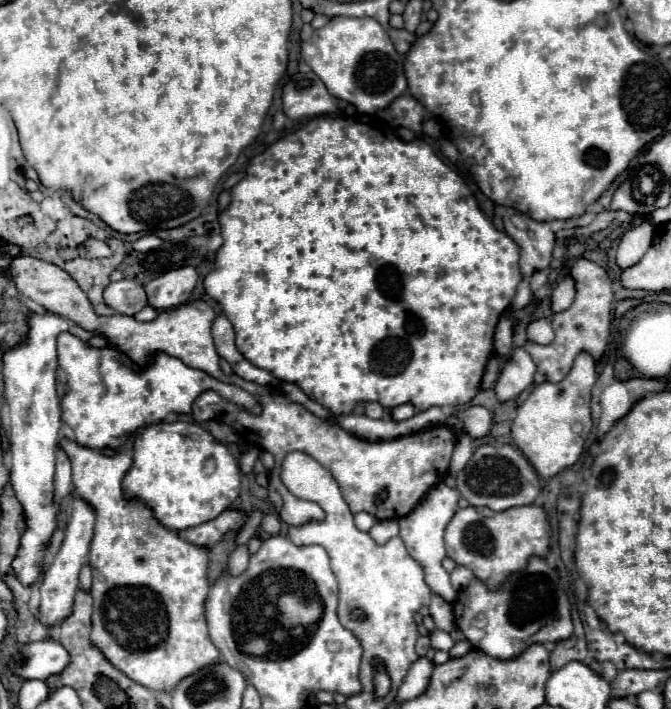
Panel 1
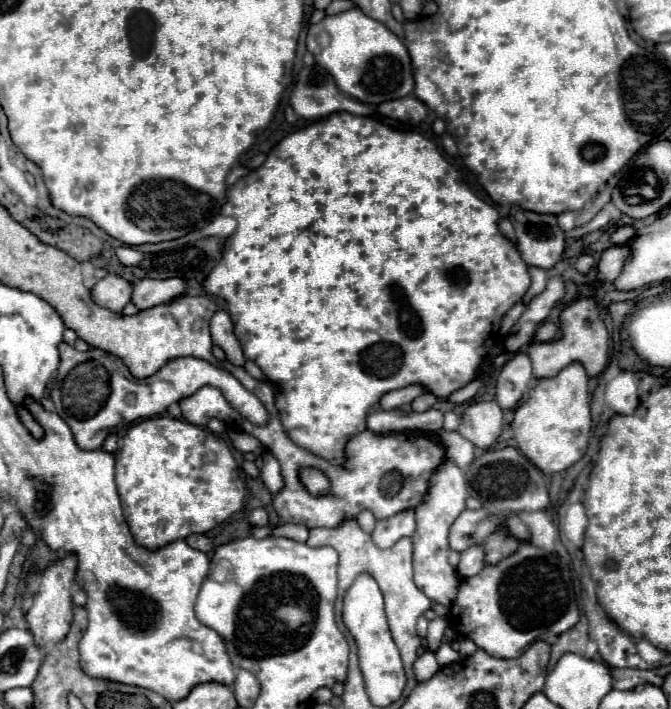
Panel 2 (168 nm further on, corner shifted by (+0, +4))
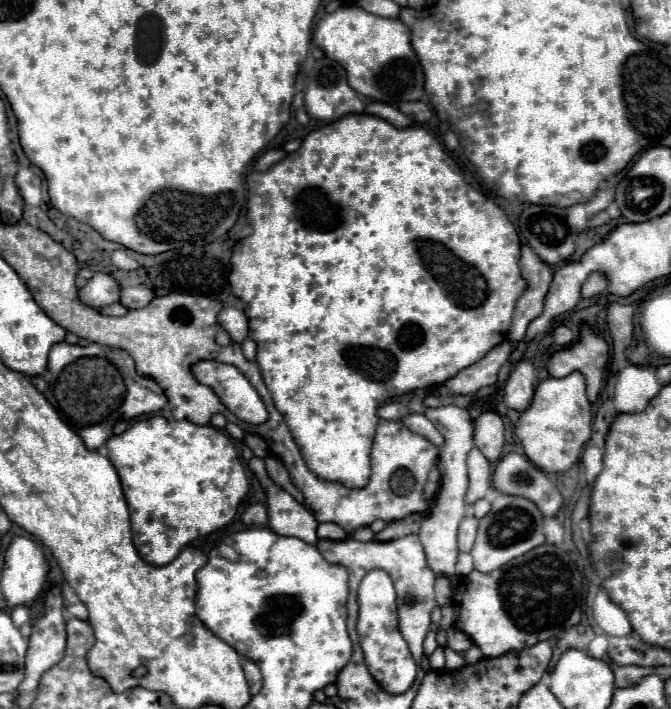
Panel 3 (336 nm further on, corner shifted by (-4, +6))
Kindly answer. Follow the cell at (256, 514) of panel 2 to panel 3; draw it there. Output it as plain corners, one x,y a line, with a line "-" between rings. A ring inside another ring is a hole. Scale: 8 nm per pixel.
252,504
242,514
242,522
246,526
264,526
268,522
268,510
264,504

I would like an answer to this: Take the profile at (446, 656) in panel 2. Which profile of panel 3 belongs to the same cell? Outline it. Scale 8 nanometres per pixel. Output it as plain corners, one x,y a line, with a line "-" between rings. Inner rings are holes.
448,628
448,646
454,650
454,652
458,652
458,654
464,654
470,646
472,646
472,642
470,642
470,638
464,634
464,632
460,632
458,628

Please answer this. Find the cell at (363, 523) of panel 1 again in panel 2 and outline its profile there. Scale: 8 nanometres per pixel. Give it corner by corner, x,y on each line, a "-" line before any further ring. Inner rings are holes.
362,510
358,516
356,516
356,520
358,520
358,524
360,524
360,528
364,528
364,532
372,532
374,530
374,524
376,524
376,518
372,516
372,512
368,512
368,510

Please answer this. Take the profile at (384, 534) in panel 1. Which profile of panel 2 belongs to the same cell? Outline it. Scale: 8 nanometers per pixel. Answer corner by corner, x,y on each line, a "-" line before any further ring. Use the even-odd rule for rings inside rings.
414,510
400,512
396,516
378,520
376,528
372,532
372,540
380,548
390,548
392,544
396,544
396,540
400,540
404,536
410,536
414,532
414,528
416,528

